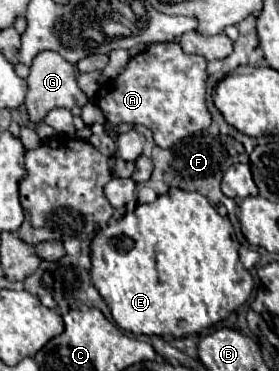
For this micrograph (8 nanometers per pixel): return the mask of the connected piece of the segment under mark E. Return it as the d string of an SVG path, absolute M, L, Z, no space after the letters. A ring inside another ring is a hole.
M171 187L165 193L157 193L157 199L153 203L139 204L137 209L133 212L126 213L123 218L112 222L111 225L107 225L105 229L101 229L93 243L91 243L91 261L93 261L93 267L91 267L91 281L93 285L97 287L97 291L101 293L101 297L107 301L109 309L111 309L111 315L115 319L115 323L123 329L123 331L129 331L133 335L173 335L173 337L187 337L187 335L197 335L201 333L203 329L223 321L229 317L231 311L235 311L237 307L241 307L249 295L251 295L251 289L253 289L253 277L251 273L241 265L239 261L239 255L237 255L237 249L239 249L239 241L235 237L235 229L231 225L231 221L227 217L221 217L213 205L201 195L201 193L189 193L189 191L183 191L183 189L177 189L177 187ZM127 238L132 239L132 245L127 245Z

